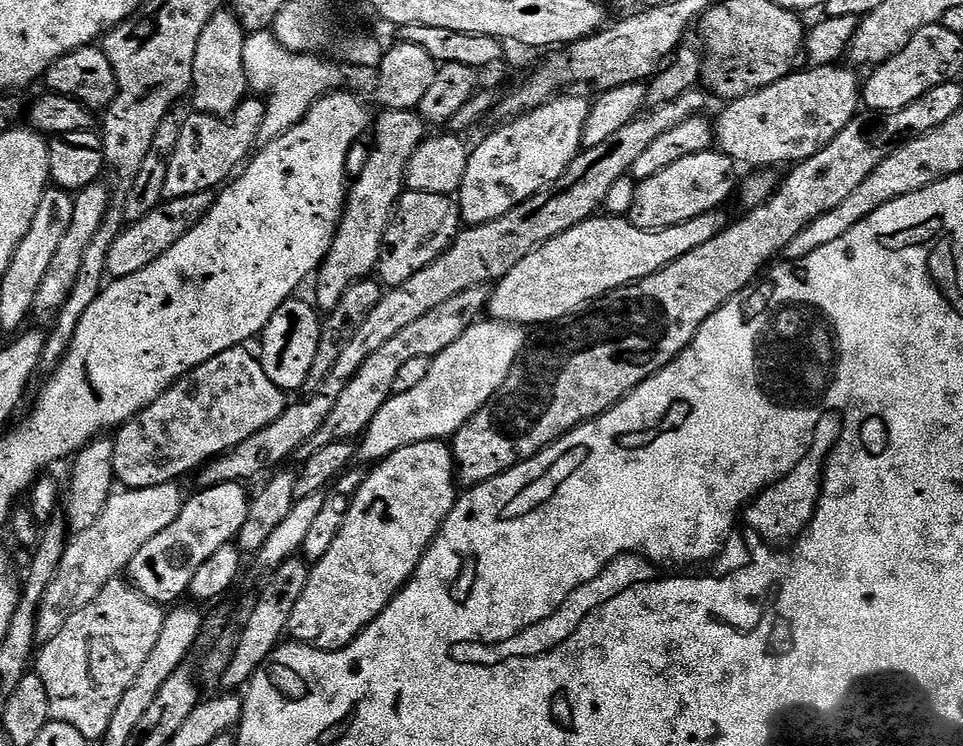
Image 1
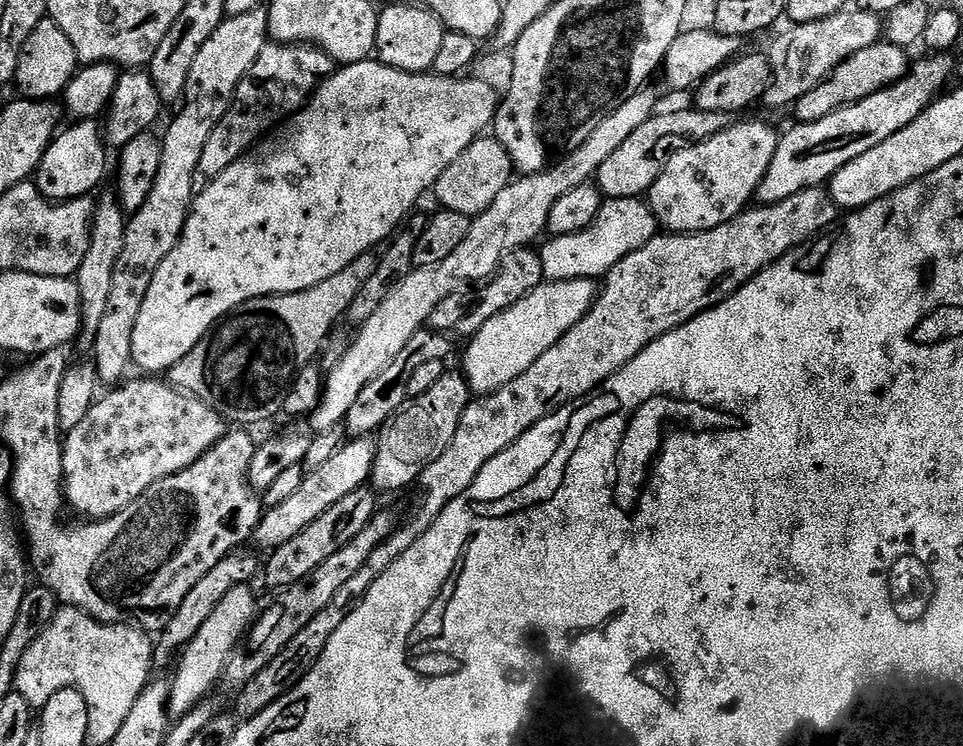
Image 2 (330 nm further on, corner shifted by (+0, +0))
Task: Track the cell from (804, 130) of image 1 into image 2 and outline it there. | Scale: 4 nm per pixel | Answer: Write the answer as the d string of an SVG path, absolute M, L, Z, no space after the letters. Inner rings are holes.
M695 106L684 108L681 112L662 112L642 122L642 126L638 126L638 130L634 130L634 134L630 134L630 138L626 138L626 142L622 142L622 146L618 146L618 150L614 150L606 162L602 162L594 182L607 199L643 197L654 186L658 174L662 174L666 162L670 162L678 150L706 142L730 124L729 113L707 112Z

